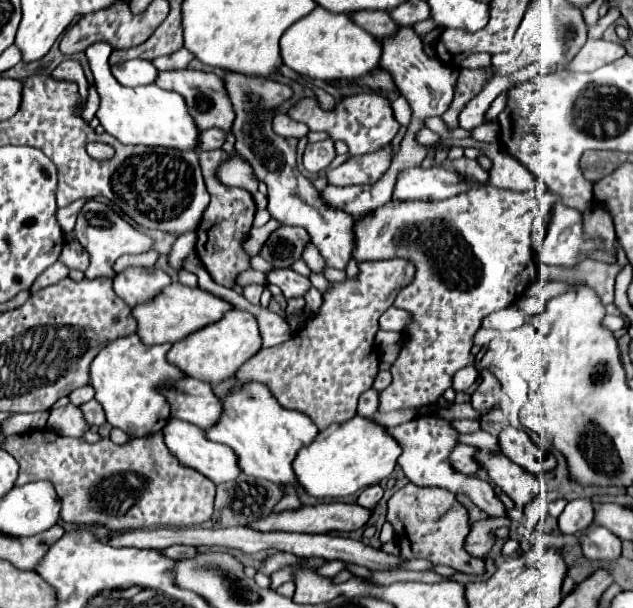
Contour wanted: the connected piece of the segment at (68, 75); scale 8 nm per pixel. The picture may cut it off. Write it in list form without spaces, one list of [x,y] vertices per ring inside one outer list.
[[[74,59],[62,61],[62,63],[52,71],[52,77],[54,77],[54,79],[64,79],[64,81],[74,81],[74,83],[78,85],[78,89],[80,89],[80,95],[82,95],[84,101],[86,101],[86,97],[88,97],[88,81],[86,81],[86,75],[84,75],[82,65],[80,65],[78,61],[74,61]]]

